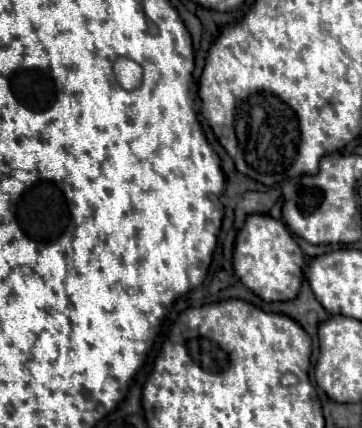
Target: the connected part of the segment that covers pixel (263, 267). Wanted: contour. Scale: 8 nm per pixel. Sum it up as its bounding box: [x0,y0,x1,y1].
[233,215,303,301]

